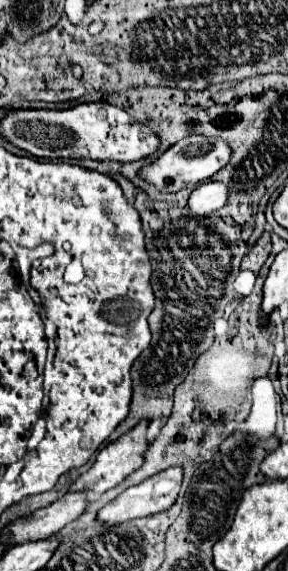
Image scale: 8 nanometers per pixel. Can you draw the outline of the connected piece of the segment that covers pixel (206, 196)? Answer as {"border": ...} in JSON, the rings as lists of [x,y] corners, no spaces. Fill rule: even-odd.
{"border":[[[221,181],[201,183],[189,197],[189,211],[195,215],[209,215],[227,205],[229,189]]]}

